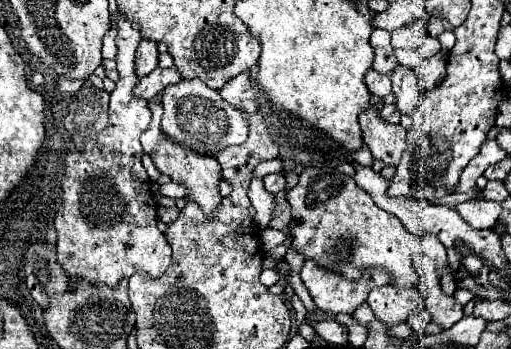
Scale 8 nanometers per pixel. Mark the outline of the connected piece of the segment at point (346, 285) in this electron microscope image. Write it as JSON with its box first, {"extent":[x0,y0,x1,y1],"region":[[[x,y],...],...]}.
{"extent":[301,260,395,314],"region":[[[305,260],[303,270],[301,270],[301,280],[305,282],[313,302],[327,314],[339,314],[339,312],[347,312],[351,314],[359,304],[363,304],[371,292],[371,288],[377,286],[385,286],[385,284],[395,284],[395,278],[391,278],[391,274],[385,268],[367,268],[365,274],[359,280],[349,280],[337,272],[331,272],[319,264],[315,264],[313,260]]]}

